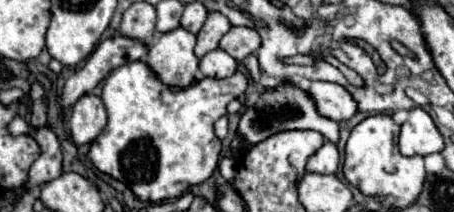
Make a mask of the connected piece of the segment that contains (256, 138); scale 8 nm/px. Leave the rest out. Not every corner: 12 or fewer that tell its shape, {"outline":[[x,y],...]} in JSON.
{"outline":[[291,81],[243,111],[241,159],[273,133],[313,129],[333,143],[339,123]]}

